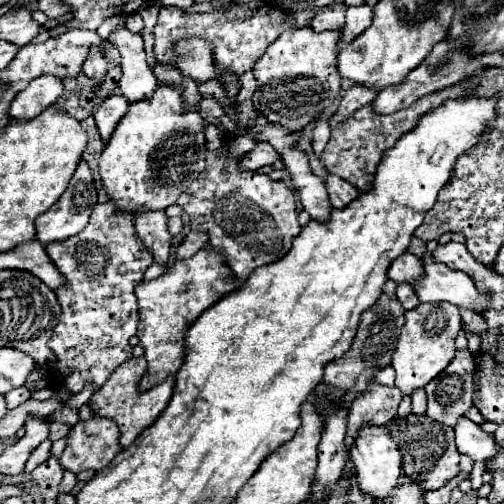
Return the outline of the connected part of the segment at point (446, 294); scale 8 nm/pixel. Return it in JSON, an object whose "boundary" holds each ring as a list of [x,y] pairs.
{"boundary":[[[432,254],[422,256],[424,278],[414,282],[412,288],[420,302],[450,302],[462,308],[484,310],[490,304],[490,296],[478,292],[476,284],[468,274],[450,270],[442,262],[436,262]]]}

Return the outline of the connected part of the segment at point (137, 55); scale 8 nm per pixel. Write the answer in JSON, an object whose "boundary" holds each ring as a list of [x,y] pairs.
{"boundary":[[[120,26],[110,32],[108,42],[112,42],[122,56],[120,94],[124,94],[130,102],[152,96],[158,80],[146,62],[142,36],[130,32],[126,26]]]}

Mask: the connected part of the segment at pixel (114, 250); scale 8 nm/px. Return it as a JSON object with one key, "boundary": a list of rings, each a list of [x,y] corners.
{"boundary":[[[110,200],[96,206],[88,226],[80,234],[68,238],[68,242],[54,242],[52,246],[46,246],[46,252],[64,276],[64,286],[56,290],[58,302],[62,306],[62,316],[56,328],[52,330],[52,338],[48,340],[48,348],[58,360],[56,370],[62,376],[56,378],[56,384],[64,384],[70,394],[82,392],[86,384],[92,384],[94,390],[100,390],[100,386],[106,384],[110,374],[120,364],[132,358],[130,338],[138,330],[138,302],[134,288],[138,282],[142,282],[146,268],[154,262],[154,256],[152,252],[148,252],[148,248],[140,242],[136,234],[134,212],[118,210],[116,204],[112,204]]]}

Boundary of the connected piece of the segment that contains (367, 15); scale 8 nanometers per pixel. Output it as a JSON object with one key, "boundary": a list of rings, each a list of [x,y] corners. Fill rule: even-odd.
{"boundary":[[[368,4],[364,6],[350,6],[346,10],[346,24],[342,28],[342,42],[352,42],[358,38],[368,26],[372,24],[372,8]]]}

